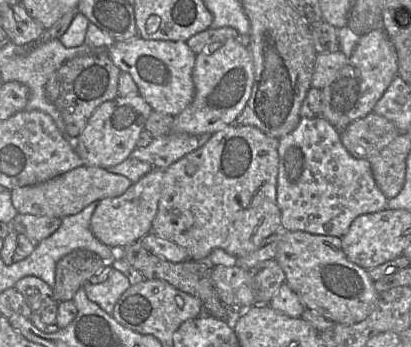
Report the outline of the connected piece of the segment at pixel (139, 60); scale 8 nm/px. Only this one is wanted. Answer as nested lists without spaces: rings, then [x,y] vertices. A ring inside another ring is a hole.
[[[137,36],[115,42],[107,49],[107,54],[121,71],[130,74],[139,94],[153,111],[176,116],[192,102],[195,94],[192,72],[196,54],[185,41],[144,40]]]

